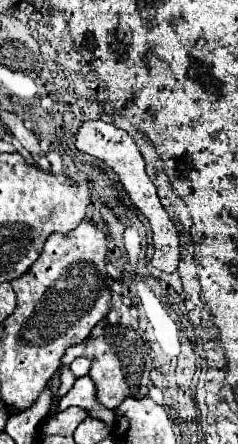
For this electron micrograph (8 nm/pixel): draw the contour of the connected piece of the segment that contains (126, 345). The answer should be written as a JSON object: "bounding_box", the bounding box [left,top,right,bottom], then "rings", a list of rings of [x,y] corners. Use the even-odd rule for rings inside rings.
{"bounding_box":[62,294,158,408],"rings":[[[120,294],[112,296],[112,308],[106,320],[102,320],[98,326],[92,330],[88,340],[66,350],[62,368],[66,368],[76,356],[88,356],[92,360],[90,378],[96,382],[98,402],[108,408],[116,408],[116,404],[120,404],[124,396],[132,396],[132,384],[142,384],[144,388],[152,386],[150,374],[156,370],[158,350],[150,348],[150,328],[140,328],[138,318],[130,314],[130,308],[122,302]]]}

